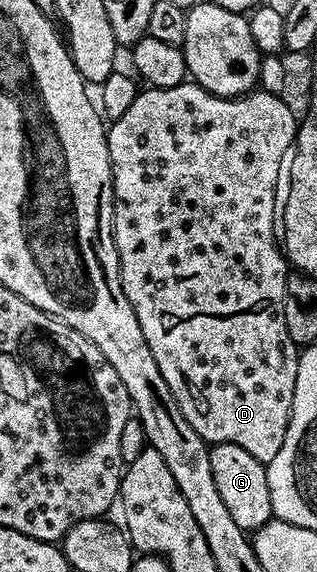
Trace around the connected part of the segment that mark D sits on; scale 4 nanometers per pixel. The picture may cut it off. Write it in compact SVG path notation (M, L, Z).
M188 80L173 88L144 89L135 97L125 116L110 123L107 132L111 192L115 203L111 230L115 234L115 247L119 253L119 275L125 296L129 304L133 304L135 315L141 324L141 332L145 332L145 340L149 340L153 360L157 360L157 368L161 368L161 376L165 376L165 384L169 384L173 400L177 400L177 408L181 408L185 420L189 420L189 424L197 428L204 442L237 444L237 448L245 448L249 456L264 464L271 462L273 456L281 452L281 444L285 444L285 432L289 428L293 408L293 392L297 388L297 368L301 353L300 347L296 346L285 328L283 297L289 264L284 258L284 251L277 243L277 203L281 198L279 177L282 174L284 177L285 161L296 143L297 131L297 114L295 118L285 99L286 97L258 88L239 98L222 98Z

